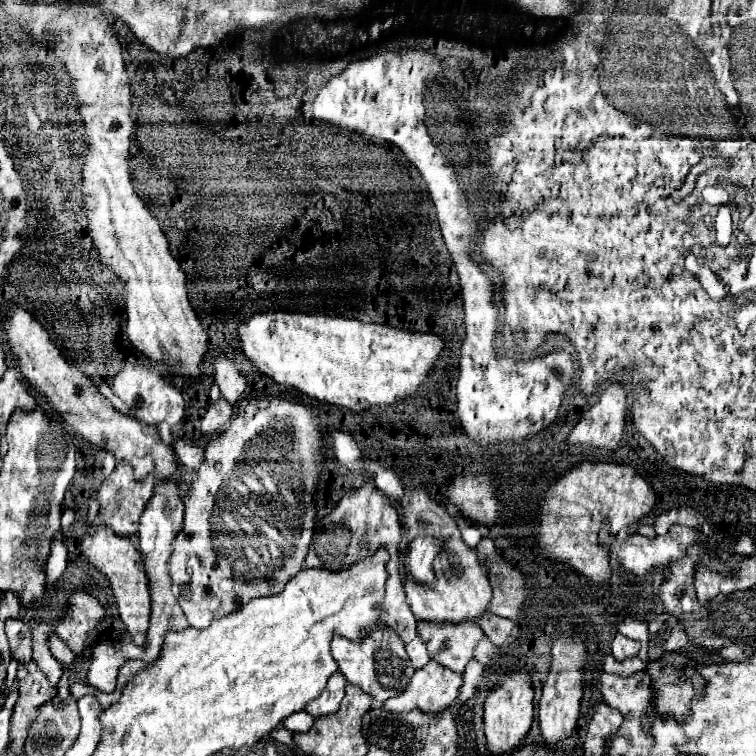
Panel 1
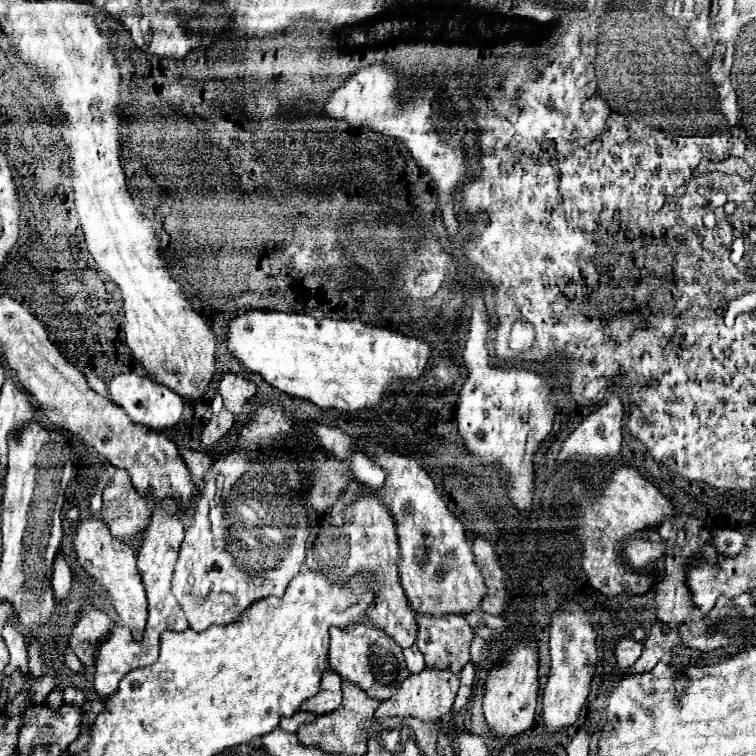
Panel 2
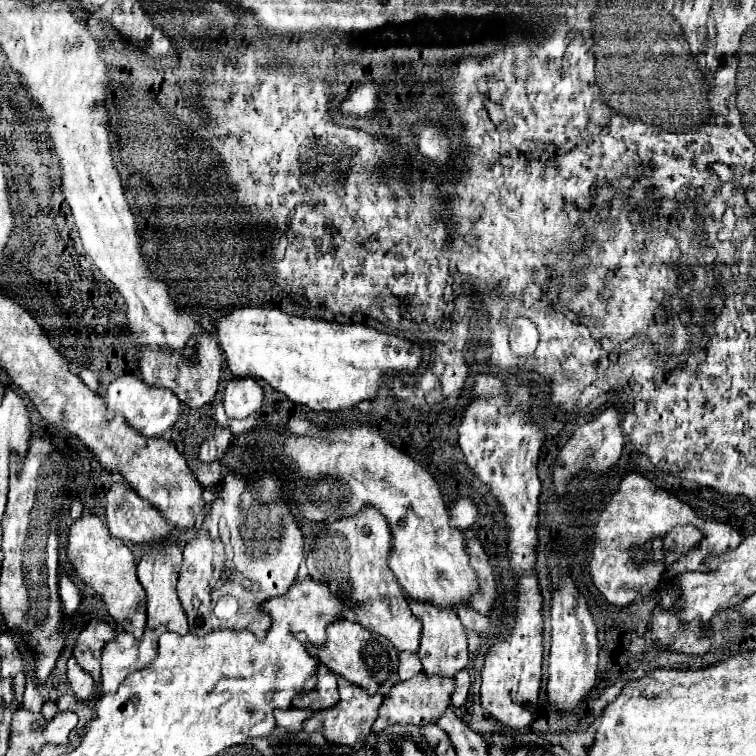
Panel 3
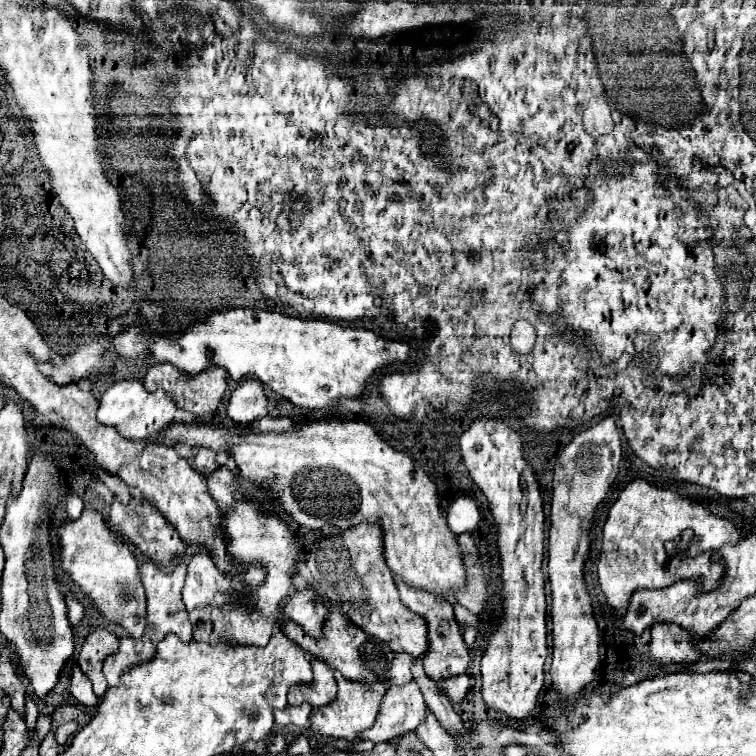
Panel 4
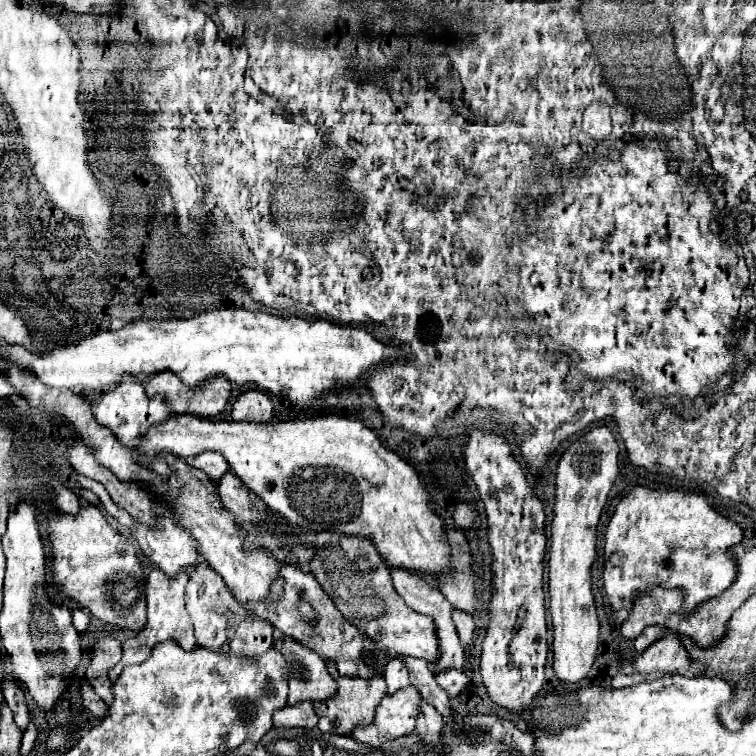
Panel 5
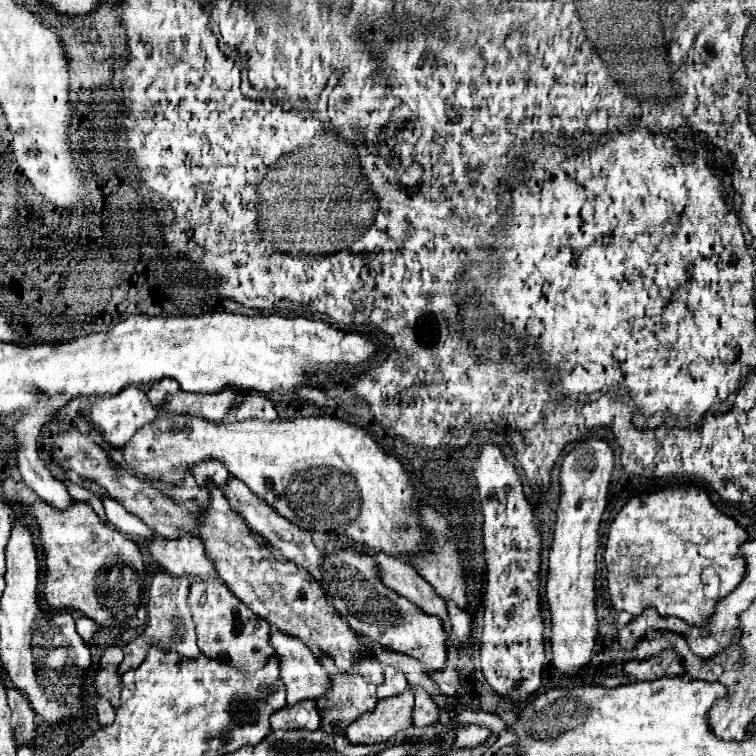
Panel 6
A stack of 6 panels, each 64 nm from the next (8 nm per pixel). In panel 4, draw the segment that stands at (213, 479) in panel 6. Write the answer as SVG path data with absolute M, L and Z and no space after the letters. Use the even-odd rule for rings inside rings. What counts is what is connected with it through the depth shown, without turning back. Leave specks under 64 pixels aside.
M200 448L198 450L198 454L196 454L196 468L200 470L200 472L204 472L204 474L208 474L208 472L214 472L214 470L218 470L218 468L222 468L222 466L226 466L226 462L228 462L228 454L226 452L216 452L216 450L208 450L208 448Z

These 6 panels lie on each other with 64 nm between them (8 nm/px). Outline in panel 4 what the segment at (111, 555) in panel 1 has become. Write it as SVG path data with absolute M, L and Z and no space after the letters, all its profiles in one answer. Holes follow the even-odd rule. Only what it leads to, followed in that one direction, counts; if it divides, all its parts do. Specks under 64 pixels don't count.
M84 508L82 516L78 520L66 520L58 532L58 540L60 540L60 568L64 572L68 572L72 576L72 582L78 584L78 588L82 590L82 594L94 604L94 608L108 620L124 626L132 638L140 638L146 626L146 596L144 596L144 586L140 580L140 572L138 572L138 564L134 554L130 552L130 548L122 542L120 536L112 534L108 524L104 522L102 514L94 508Z

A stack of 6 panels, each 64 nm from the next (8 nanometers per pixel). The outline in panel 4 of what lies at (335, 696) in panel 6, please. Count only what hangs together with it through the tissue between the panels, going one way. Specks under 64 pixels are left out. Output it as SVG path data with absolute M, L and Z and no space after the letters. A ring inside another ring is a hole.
M336 672L336 682L338 682L338 696L336 696L336 700L326 704L326 706L322 706L322 708L314 708L312 710L312 730L322 734L322 736L356 740L362 730L368 730L374 724L374 720L378 716L380 700L382 700L382 696L386 692L386 686L380 684L380 682L372 684L372 686L356 684L352 680L346 680L338 672Z

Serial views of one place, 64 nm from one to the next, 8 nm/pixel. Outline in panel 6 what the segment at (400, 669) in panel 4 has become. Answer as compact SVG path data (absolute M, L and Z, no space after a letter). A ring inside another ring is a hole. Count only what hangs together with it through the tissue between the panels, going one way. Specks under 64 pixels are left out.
M388 666L388 668L386 668L386 674L384 674L384 682L378 686L376 698L378 698L378 700L392 698L392 696L402 694L406 688L408 688L408 682L406 682L404 674L402 674L398 668Z

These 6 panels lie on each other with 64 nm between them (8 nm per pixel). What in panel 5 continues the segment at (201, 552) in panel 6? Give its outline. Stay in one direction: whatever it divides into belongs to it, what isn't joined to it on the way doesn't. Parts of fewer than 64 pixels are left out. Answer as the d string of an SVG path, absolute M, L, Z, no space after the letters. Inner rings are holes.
M160 520L158 528L136 524L132 530L142 552L168 576L178 576L182 570L198 564L198 542L180 524Z

